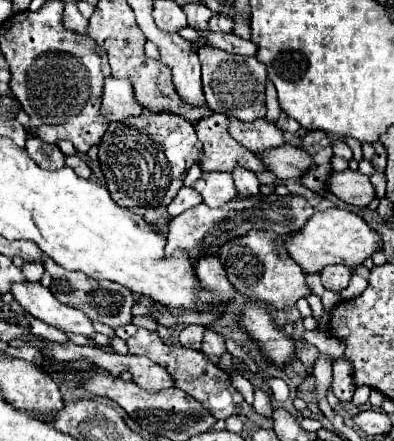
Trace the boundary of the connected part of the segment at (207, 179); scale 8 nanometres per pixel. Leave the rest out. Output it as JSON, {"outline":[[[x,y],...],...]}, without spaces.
{"outline":[[[202,173],[202,177],[192,185],[208,207],[220,207],[238,195],[230,173]]]}

